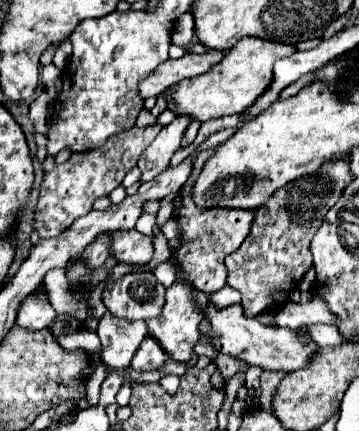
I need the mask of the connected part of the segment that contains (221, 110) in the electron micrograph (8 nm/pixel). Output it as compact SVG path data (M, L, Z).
M242 38L232 50L226 52L224 60L210 68L206 74L176 84L172 88L172 94L168 94L168 108L176 114L190 114L198 122L240 114L250 108L250 104L254 104L272 84L274 62L278 58L292 56L294 52L296 46L292 44L270 42L262 38Z

